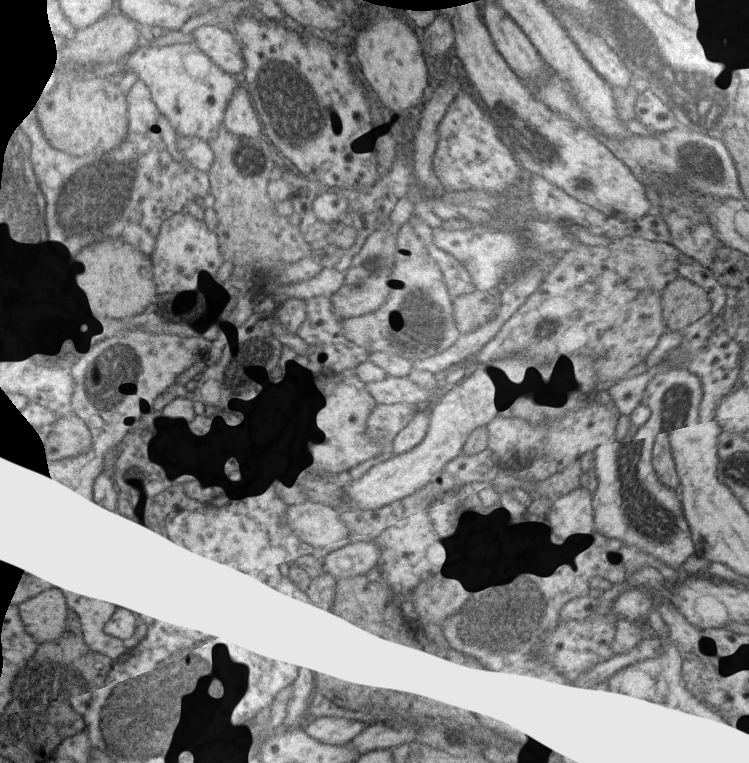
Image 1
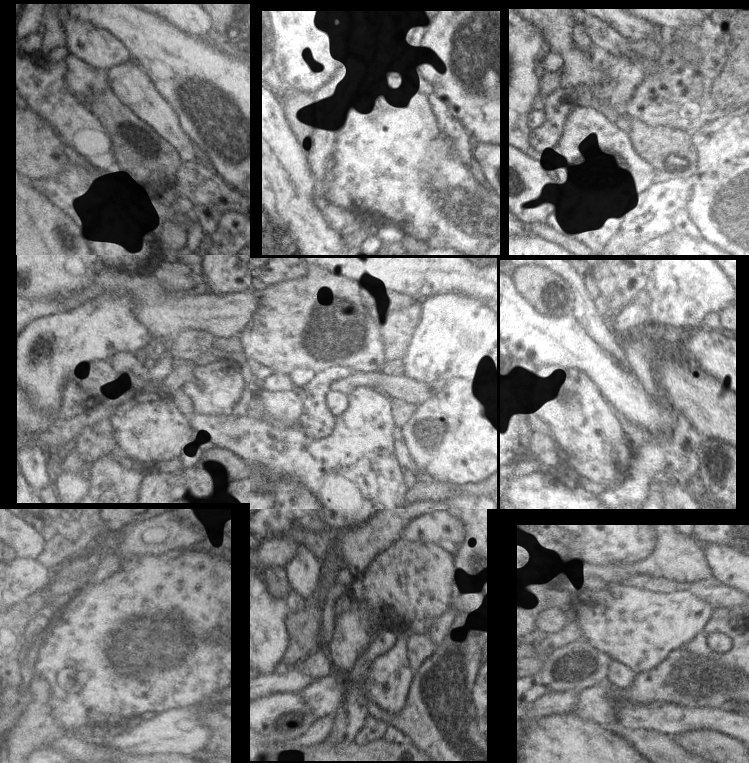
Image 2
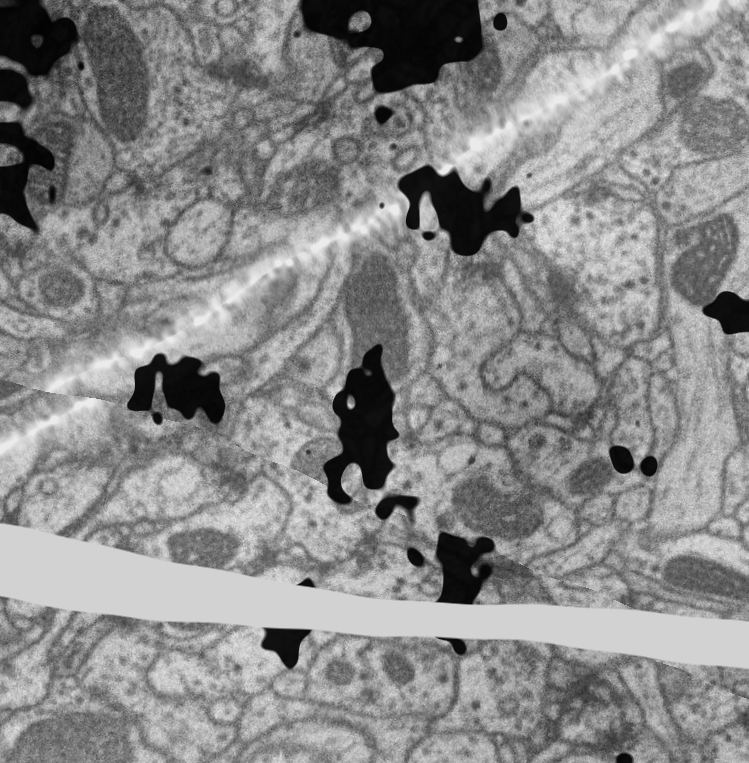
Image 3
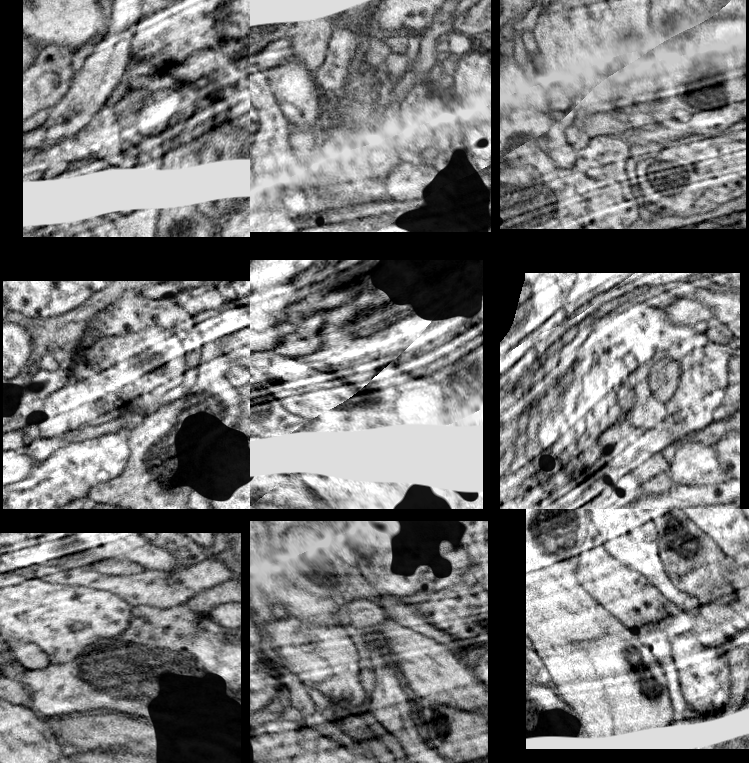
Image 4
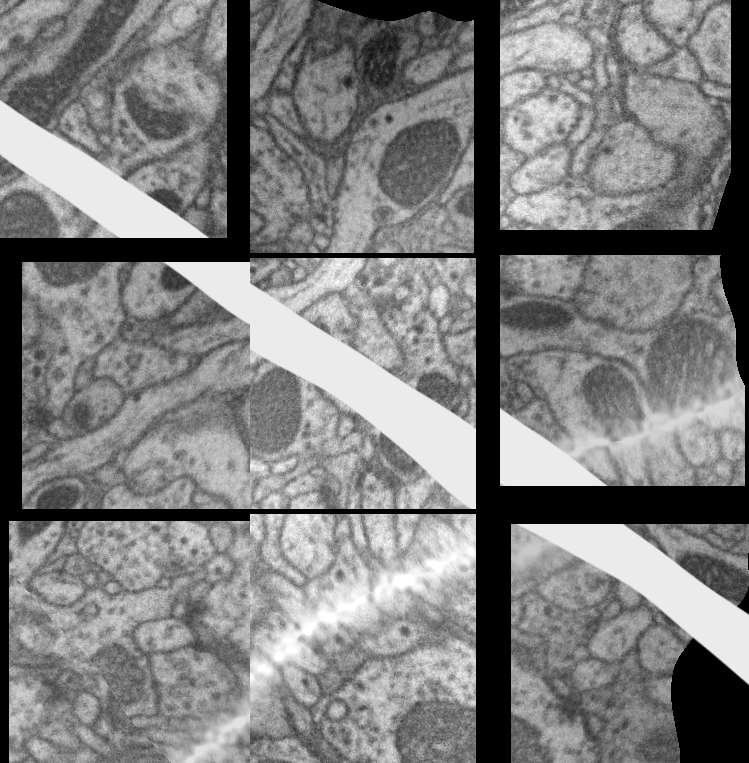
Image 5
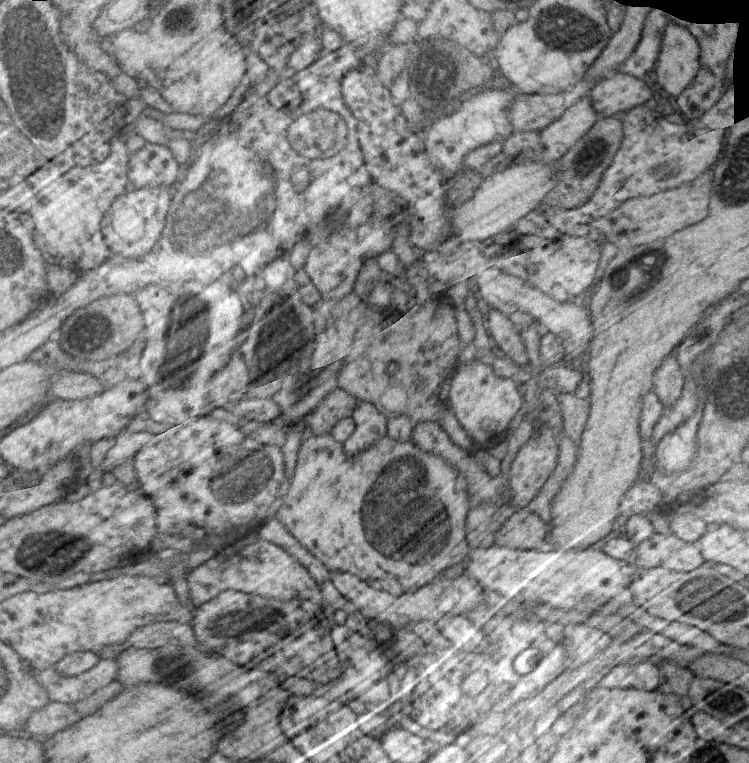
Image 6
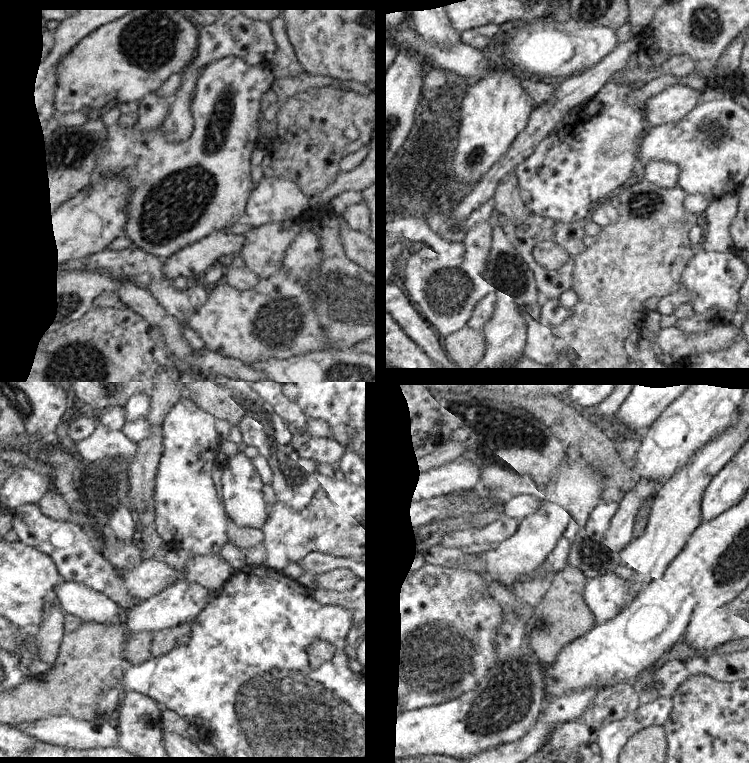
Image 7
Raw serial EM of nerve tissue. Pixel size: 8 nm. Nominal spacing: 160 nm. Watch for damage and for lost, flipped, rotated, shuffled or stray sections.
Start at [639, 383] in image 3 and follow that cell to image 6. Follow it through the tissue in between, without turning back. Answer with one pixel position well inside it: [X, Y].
[535, 462]

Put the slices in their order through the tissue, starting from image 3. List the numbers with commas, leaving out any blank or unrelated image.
3, 6, 4, 2, 5, 1, 7

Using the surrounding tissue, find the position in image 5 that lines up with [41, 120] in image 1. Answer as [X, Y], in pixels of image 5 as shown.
[707, 155]

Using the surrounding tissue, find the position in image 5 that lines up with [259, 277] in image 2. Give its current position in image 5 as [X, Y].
[373, 310]

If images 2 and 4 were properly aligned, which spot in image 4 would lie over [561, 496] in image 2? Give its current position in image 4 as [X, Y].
[311, 747]

